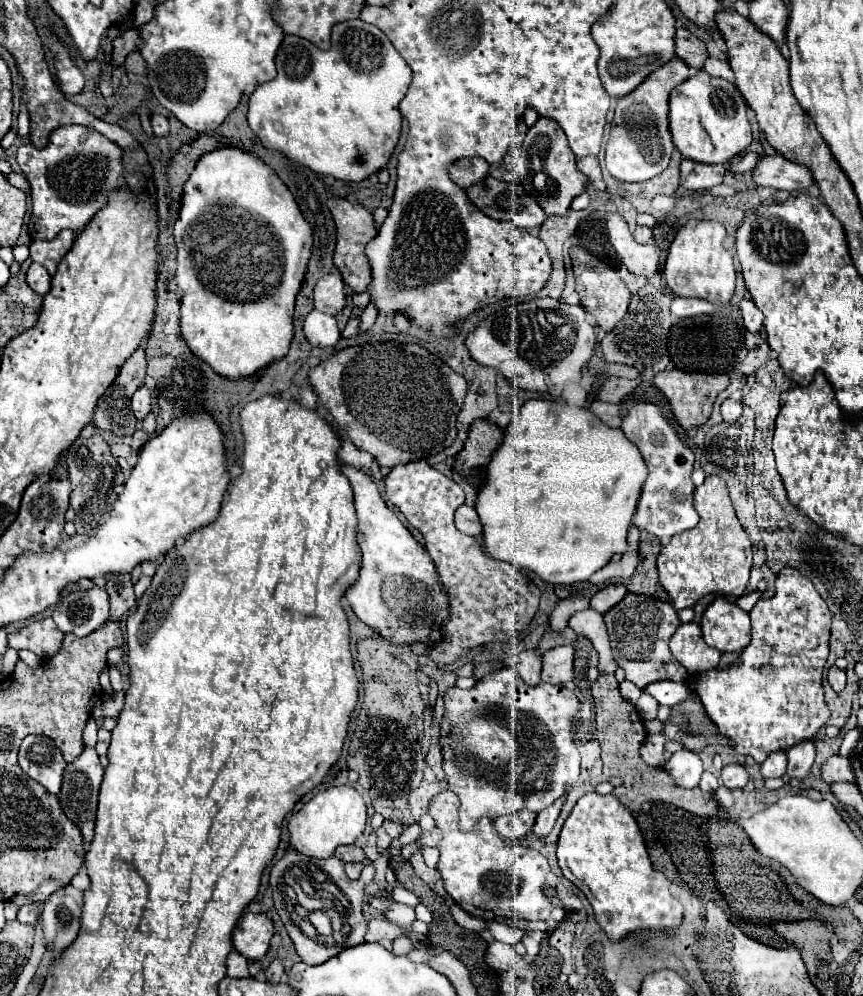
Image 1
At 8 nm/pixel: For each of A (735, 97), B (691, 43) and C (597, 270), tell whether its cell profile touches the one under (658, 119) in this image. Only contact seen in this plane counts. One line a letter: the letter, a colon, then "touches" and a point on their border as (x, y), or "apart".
A: touches (668, 110)
B: touches (684, 62)
C: apart

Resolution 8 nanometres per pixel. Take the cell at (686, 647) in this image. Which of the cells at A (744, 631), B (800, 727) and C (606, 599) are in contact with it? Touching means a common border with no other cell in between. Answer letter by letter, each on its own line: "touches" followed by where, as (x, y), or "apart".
A: touches (706, 643)
B: touches (703, 671)
C: apart

